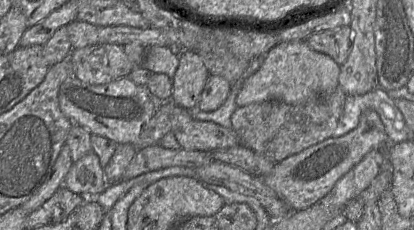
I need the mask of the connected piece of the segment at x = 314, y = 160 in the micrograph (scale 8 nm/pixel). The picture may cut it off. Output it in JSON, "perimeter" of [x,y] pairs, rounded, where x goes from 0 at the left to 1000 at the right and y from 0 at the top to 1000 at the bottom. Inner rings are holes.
{"perimeter":[[[886,474],[872,496],[857,561],[824,596],[797,596],[667,709],[635,783],[705,922],[734,913],[792,843],[812,791],[891,661],[925,652],[937,630],[937,591],[918,504],[903,478]]]}

